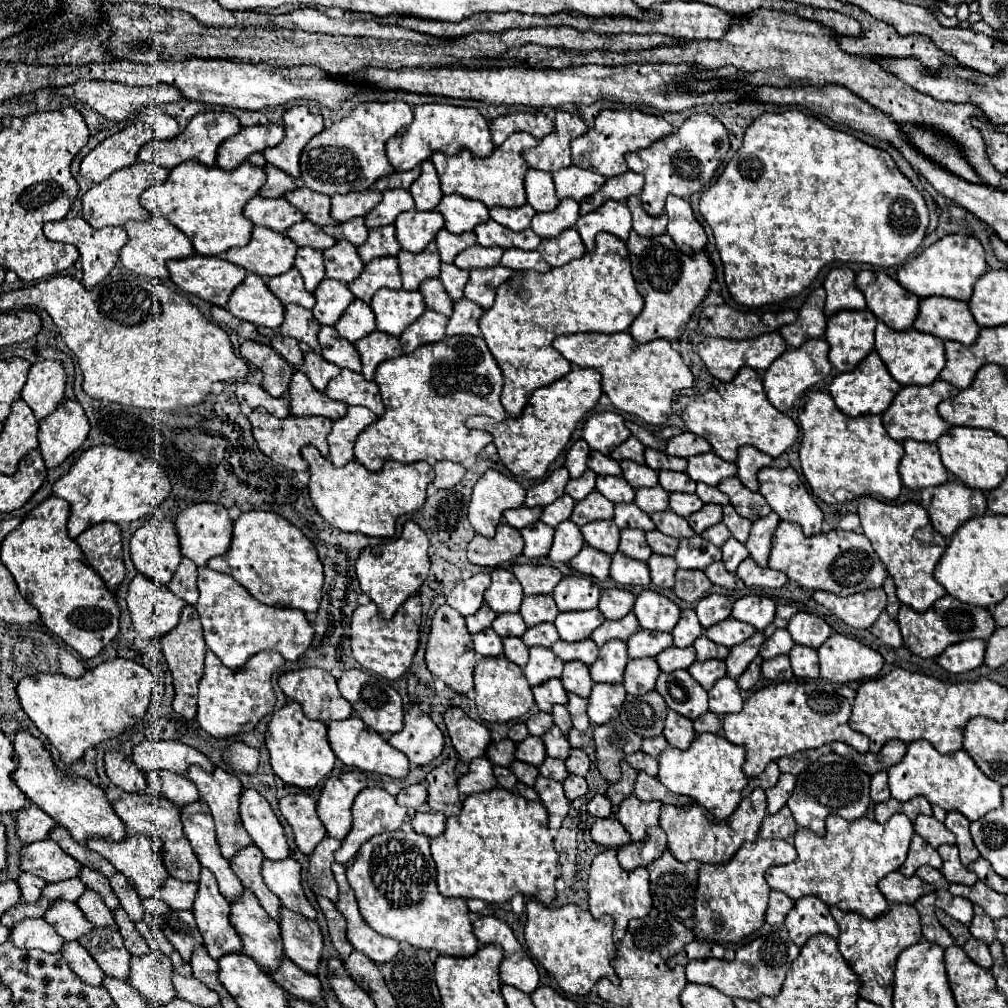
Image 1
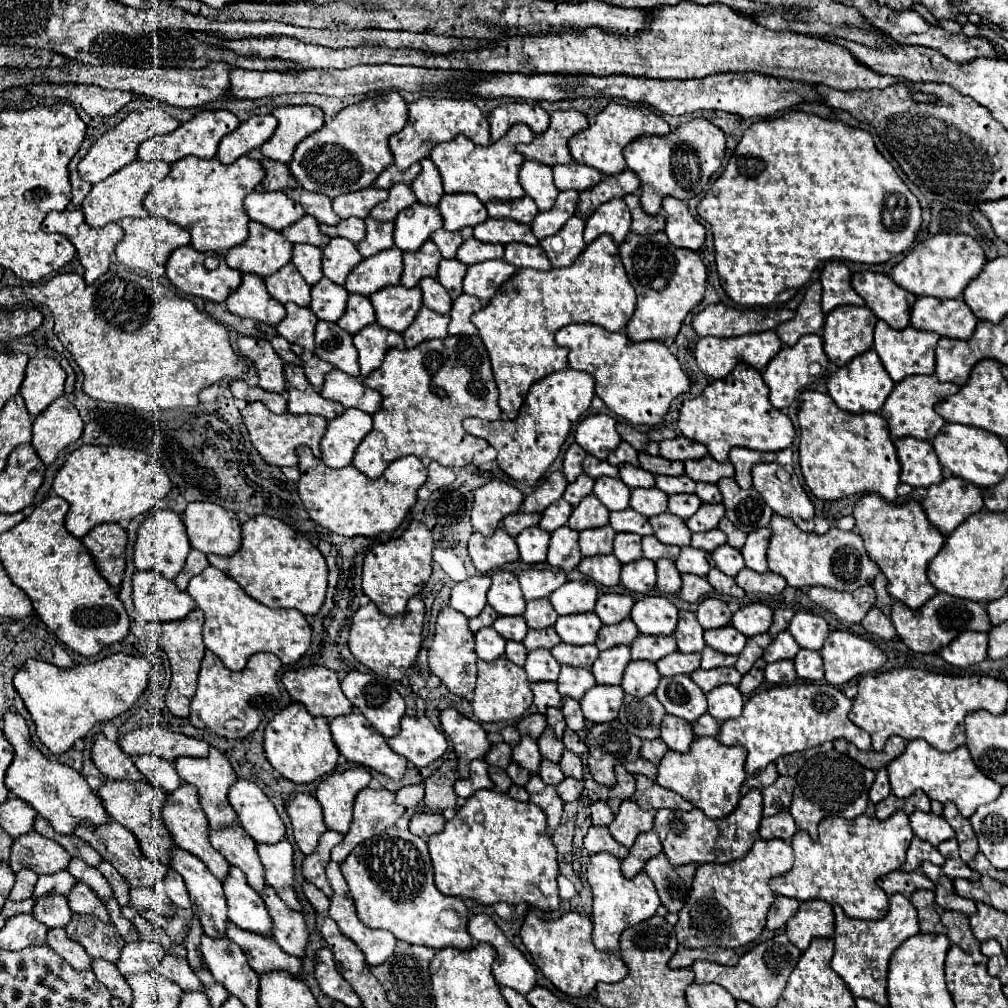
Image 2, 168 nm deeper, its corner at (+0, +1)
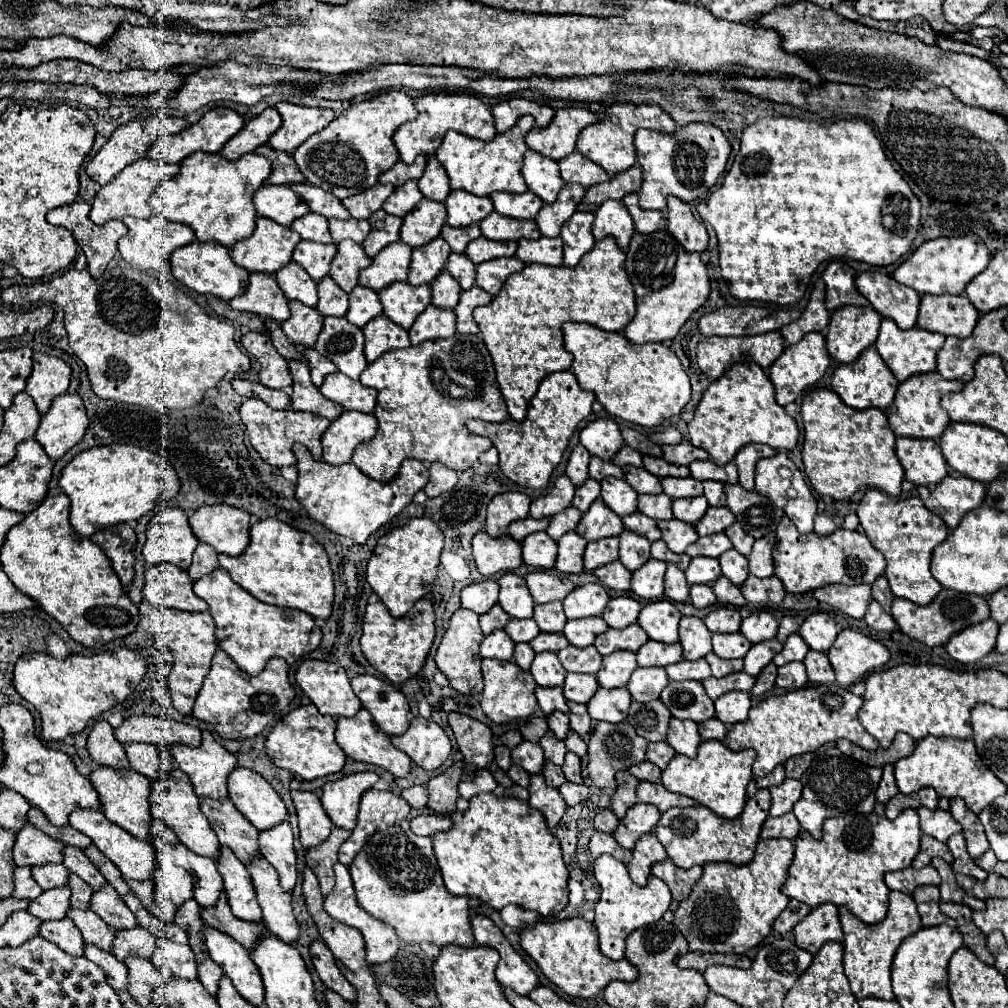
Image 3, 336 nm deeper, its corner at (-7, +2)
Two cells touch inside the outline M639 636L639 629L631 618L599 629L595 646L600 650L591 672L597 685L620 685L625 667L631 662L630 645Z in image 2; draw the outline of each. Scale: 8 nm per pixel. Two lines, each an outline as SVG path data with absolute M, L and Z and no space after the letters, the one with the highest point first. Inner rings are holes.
M625 618L622 622L612 625L604 625L599 629L595 646L602 651L608 650L615 646L630 646L635 638L639 636L639 629L631 618Z
M619 645L600 651L590 669L597 685L620 685L631 659L630 646Z

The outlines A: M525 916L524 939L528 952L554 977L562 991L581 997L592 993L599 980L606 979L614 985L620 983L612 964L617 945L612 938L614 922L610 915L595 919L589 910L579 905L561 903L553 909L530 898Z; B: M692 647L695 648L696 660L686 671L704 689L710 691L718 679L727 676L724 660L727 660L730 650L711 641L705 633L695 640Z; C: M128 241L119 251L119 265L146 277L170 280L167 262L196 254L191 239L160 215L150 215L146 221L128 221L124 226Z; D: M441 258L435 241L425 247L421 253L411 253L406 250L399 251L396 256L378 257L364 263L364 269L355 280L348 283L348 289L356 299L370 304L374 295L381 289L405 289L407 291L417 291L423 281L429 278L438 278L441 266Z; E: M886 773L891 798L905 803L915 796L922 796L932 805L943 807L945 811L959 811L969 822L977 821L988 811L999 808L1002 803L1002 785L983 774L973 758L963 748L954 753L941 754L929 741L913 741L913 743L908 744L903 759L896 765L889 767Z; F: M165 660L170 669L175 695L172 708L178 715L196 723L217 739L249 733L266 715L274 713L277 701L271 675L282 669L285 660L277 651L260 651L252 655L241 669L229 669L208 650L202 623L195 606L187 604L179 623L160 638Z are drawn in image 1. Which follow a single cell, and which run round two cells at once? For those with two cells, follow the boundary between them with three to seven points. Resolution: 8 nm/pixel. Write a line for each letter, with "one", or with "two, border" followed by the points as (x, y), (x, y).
A: one
B: two, border (696, 660), (706, 661), (709, 658), (723, 660)
C: one
D: two, border (396, 256), (399, 272), (402, 287)
E: one
F: two, border (207, 649), (204, 652), (203, 672), (197, 686), (197, 708), (194, 719)

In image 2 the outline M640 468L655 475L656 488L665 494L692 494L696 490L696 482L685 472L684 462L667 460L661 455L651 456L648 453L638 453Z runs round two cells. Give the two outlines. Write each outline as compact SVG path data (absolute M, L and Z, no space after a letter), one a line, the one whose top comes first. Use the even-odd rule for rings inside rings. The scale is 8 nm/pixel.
M638 453L640 468L654 475L681 476L685 472L684 462L667 460L661 455Z
M684 473L681 476L655 475L655 481L656 488L668 495L692 494L696 490L696 482Z

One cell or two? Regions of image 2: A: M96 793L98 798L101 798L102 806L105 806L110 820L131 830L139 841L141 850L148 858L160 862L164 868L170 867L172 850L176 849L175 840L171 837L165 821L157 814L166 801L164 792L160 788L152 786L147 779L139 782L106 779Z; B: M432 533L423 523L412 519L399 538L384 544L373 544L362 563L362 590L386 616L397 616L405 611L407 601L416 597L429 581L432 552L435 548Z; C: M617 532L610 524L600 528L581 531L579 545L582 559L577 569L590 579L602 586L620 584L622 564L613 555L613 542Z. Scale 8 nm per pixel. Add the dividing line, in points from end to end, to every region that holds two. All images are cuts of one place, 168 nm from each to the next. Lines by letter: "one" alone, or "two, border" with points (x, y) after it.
A: one
B: one
C: two, border (612, 553), (597, 555), (582, 557)

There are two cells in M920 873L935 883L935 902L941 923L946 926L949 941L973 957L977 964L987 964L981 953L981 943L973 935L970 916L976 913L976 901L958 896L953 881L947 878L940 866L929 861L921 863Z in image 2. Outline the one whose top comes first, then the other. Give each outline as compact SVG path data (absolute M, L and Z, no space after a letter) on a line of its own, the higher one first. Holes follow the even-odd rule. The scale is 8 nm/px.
M929 861L921 863L920 873L930 878L935 883L935 902L937 908L951 912L961 912L967 917L976 913L976 901L958 896L953 887L953 881L947 878L940 866Z
M937 908L936 911L941 923L946 926L949 941L970 954L975 963L986 965L988 959L981 953L981 943L971 931L970 917L961 912L951 912L943 908Z

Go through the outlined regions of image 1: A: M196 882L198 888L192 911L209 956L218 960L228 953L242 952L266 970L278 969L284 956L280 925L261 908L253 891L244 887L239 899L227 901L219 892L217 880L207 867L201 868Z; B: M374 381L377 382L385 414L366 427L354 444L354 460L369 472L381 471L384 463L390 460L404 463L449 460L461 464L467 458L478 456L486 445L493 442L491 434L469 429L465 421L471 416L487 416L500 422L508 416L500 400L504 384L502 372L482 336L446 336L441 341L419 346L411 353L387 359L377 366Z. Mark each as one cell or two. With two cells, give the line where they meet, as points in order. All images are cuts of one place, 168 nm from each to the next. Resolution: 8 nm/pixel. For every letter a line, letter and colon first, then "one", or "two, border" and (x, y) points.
A: two, border (230, 902), (228, 918), (240, 939), (242, 951)
B: one

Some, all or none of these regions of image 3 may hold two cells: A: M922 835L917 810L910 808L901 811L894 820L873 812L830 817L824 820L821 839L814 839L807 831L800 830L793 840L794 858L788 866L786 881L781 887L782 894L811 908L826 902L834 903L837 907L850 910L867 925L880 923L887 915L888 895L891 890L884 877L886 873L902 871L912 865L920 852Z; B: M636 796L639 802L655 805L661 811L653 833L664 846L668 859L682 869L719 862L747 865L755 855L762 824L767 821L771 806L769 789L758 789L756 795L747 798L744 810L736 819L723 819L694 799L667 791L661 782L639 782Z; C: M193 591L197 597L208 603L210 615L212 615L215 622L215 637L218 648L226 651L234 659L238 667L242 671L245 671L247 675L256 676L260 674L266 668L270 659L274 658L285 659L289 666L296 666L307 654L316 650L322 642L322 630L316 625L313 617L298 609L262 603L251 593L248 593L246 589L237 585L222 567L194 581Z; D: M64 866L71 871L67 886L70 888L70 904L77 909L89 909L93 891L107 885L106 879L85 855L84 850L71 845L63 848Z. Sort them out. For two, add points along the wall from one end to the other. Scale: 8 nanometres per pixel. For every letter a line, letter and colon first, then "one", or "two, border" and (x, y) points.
A: one
B: two, border (698, 804), (694, 806), (674, 806), (661, 813)
C: one
D: two, border (71, 873), (77, 874), (93, 890)

